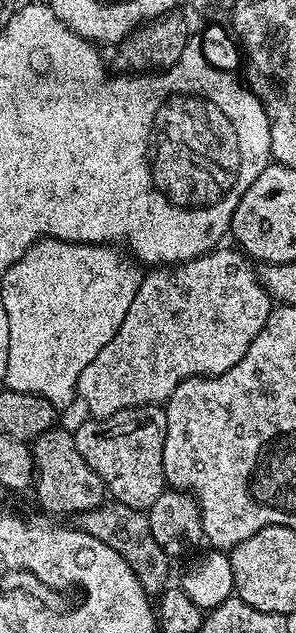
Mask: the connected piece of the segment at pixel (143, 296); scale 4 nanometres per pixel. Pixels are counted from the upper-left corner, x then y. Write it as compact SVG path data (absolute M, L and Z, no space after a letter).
M223 245L188 263L178 264L174 270L151 269L144 274L133 305L129 305L129 313L125 313L125 321L121 321L121 329L117 329L113 341L85 365L79 378L78 398L81 403L83 399L92 416L112 415L147 403L162 404L181 381L220 375L233 369L233 365L245 357L249 345L253 345L272 313L273 300L260 283L256 268L250 267L248 256L242 250L234 250Z

